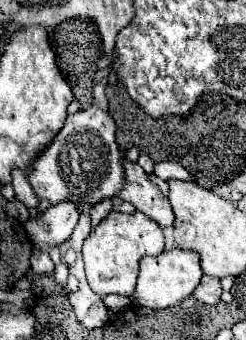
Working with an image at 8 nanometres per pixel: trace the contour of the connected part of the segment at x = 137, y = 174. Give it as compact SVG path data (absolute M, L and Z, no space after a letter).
M121 152L121 154L123 154L125 184L117 192L117 196L131 202L131 204L135 204L135 208L139 212L153 218L157 224L161 224L161 228L165 228L167 224L173 224L175 216L173 216L169 200L163 198L161 190L149 180L145 170L137 162L127 160L125 152Z

